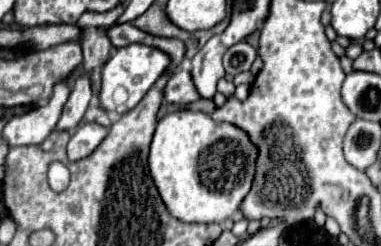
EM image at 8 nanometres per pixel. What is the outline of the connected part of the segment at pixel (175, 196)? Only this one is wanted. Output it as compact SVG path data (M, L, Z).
M182 109L168 113L158 121L148 167L164 205L176 219L186 223L224 223L238 211L242 199L252 189L256 173L256 145L248 139L246 131L240 131L240 127L232 123L218 123L202 111Z

